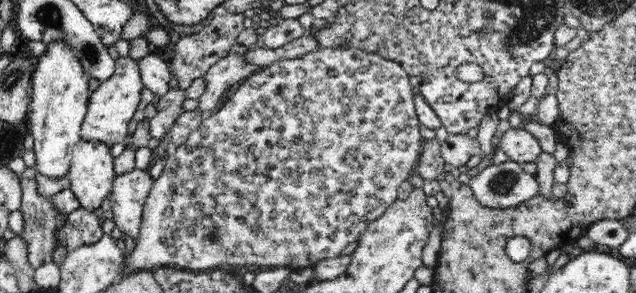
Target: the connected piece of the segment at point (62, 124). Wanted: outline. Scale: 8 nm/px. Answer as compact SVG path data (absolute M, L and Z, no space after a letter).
M63 41L46 45L44 53L35 59L31 79L31 102L28 119L32 125L33 152L36 156L34 168L46 177L62 177L69 173L72 152L81 140L80 129L88 111L90 74L84 70L80 58Z

